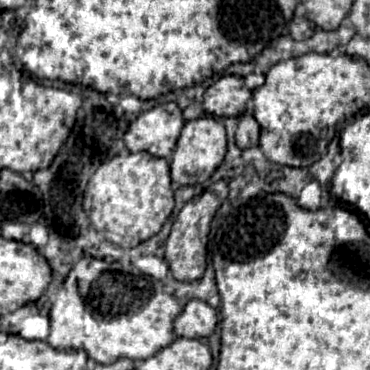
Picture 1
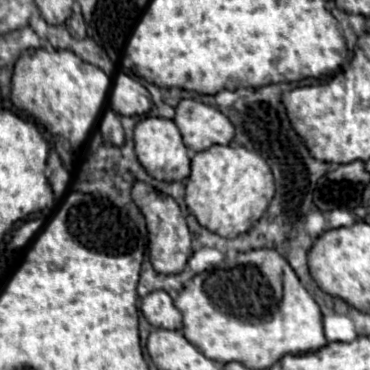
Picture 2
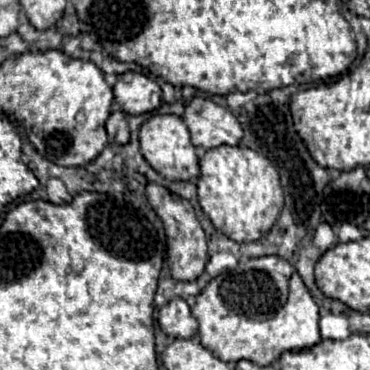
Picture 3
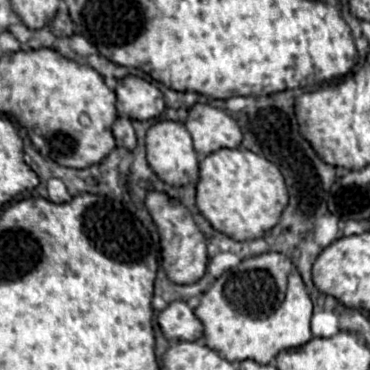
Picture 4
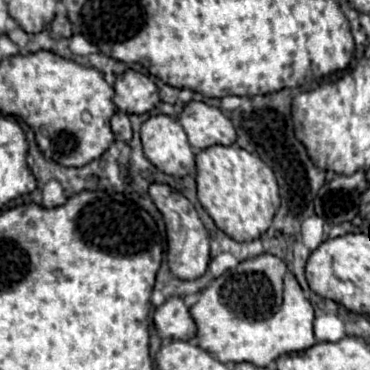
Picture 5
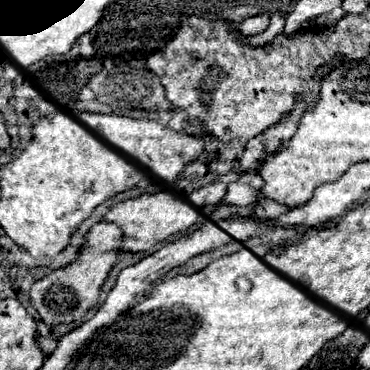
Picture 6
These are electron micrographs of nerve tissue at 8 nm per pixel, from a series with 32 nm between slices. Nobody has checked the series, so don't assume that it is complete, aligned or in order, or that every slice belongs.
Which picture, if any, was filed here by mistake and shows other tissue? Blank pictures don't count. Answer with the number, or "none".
6

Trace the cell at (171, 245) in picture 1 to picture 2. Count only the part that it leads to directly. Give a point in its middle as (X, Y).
(170, 249)

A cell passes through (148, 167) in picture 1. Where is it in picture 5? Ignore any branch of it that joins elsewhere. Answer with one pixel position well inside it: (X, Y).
(238, 195)

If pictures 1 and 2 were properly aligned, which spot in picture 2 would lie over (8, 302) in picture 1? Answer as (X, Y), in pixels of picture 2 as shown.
(361, 300)

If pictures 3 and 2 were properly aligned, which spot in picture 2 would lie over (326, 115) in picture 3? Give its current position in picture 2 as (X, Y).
(324, 113)

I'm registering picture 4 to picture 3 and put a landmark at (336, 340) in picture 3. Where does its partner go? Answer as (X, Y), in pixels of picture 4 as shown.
(326, 338)

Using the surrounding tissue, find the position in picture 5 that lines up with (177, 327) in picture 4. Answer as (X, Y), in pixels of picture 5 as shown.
(172, 326)

